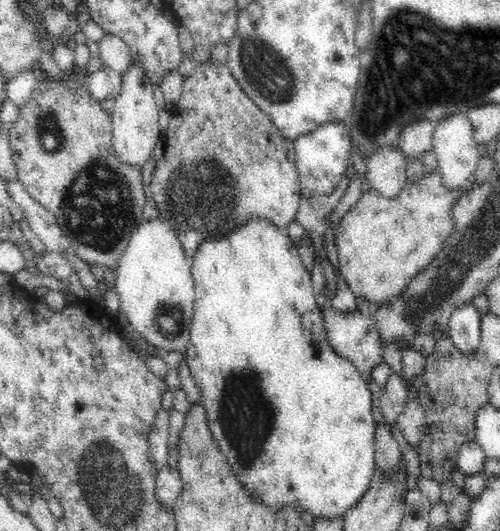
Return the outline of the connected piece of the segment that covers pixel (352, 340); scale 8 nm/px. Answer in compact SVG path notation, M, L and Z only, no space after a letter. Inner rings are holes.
M330 307L321 309L321 316L323 316L324 337L327 338L331 349L335 350L337 355L353 363L357 372L369 381L373 369L382 361L382 348L385 344L380 337L375 318L365 316L359 309L352 312L339 312Z

